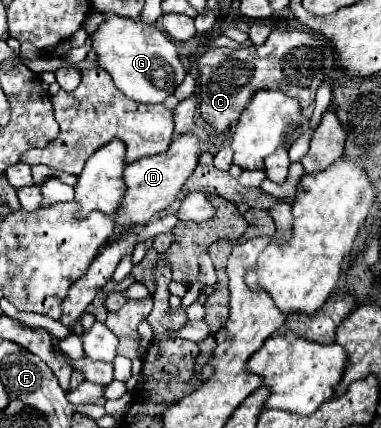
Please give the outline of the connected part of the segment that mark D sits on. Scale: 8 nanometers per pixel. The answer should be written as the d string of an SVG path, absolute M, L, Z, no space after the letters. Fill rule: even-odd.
M180 135L172 141L170 149L164 153L158 153L154 157L142 157L124 169L124 185L126 185L126 195L122 199L122 209L114 213L114 237L110 237L108 243L116 241L118 237L134 233L138 225L146 225L152 215L164 211L166 207L172 205L176 195L182 191L186 179L194 173L198 165L198 139L196 135Z

